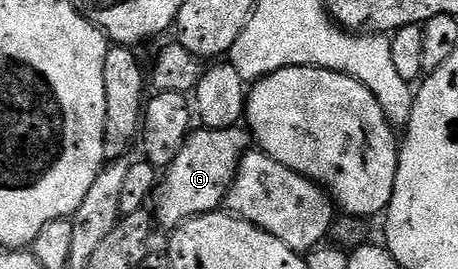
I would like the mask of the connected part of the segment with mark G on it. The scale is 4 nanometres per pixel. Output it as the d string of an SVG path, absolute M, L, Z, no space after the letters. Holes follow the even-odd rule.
M196 128L187 136L177 159L162 174L153 194L154 220L167 231L174 231L191 217L214 213L227 200L233 179L244 153L252 148L253 138L246 128ZM155 205L155 207L154 207Z

